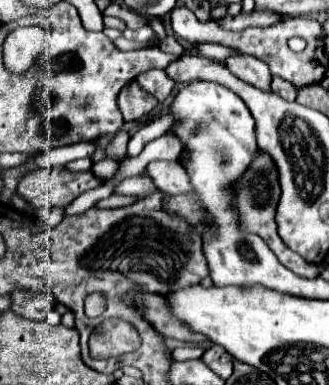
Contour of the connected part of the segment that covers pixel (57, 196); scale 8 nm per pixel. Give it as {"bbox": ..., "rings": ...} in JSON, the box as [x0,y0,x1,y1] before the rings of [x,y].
{"bbox":[18,167,102,209],"rings":[[[64,167],[32,169],[18,183],[18,195],[36,209],[66,207],[88,189],[100,187],[102,181],[92,173],[72,173]]]}

